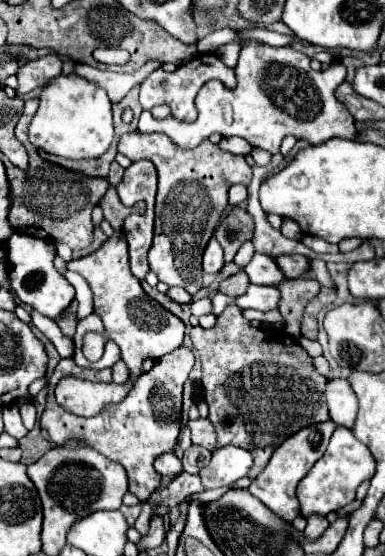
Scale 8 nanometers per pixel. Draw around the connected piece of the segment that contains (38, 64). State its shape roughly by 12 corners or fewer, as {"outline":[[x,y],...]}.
{"outline":[[56,54],[24,62],[16,74],[18,94],[56,78],[62,60]]}

